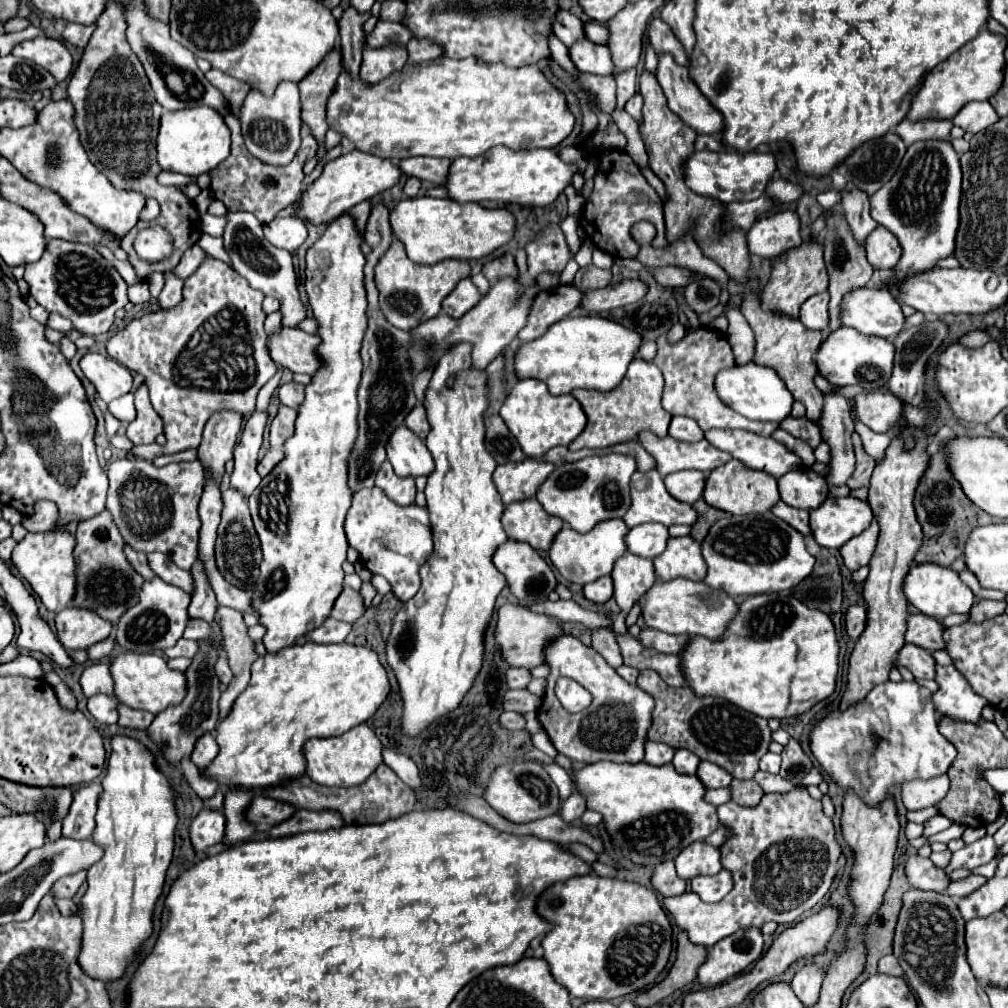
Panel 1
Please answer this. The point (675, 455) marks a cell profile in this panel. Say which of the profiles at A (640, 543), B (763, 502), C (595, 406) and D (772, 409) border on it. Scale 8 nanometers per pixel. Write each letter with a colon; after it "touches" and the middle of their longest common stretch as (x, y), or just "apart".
A: apart
B: touches (720, 465)
C: touches (652, 433)
D: apart

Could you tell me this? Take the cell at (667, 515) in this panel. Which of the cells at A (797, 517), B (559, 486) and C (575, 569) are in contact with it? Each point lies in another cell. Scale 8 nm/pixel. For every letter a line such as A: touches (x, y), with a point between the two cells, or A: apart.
A: apart
B: touches (630, 494)
C: touches (626, 523)

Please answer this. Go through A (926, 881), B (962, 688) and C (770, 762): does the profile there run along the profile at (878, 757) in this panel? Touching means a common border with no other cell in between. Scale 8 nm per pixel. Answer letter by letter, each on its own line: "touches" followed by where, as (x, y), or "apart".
A: apart
B: touches (934, 706)
C: apart

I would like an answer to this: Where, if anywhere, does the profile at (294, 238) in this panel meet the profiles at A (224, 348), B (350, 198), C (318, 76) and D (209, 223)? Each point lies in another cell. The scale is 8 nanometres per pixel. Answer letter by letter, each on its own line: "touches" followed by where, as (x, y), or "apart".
A: apart
B: touches (299, 218)
C: apart
D: apart

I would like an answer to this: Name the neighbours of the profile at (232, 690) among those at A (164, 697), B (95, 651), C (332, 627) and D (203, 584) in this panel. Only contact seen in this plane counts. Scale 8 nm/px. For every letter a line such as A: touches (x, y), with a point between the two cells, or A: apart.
A: apart
B: apart
C: apart
D: touches (215, 613)

